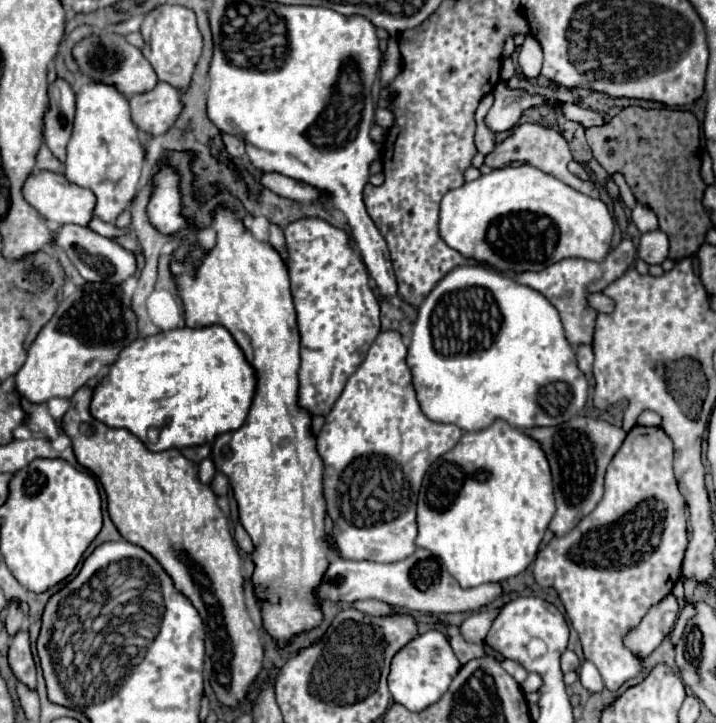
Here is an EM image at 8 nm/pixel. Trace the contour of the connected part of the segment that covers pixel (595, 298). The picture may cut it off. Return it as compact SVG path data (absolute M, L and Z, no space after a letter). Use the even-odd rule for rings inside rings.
M605 293L589 295L589 305L593 309L597 309L599 313L613 313L613 309L615 309L615 301L611 297L607 297Z

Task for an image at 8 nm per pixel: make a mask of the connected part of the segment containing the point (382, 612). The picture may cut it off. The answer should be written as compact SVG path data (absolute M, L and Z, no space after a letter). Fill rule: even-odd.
M355 601L353 607L367 613L367 615L373 615L373 617L385 617L385 615L395 613L393 607L389 603L383 603L383 601Z

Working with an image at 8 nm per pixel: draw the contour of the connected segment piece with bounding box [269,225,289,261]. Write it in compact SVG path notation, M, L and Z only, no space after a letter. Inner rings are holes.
M271 225L271 227L269 227L269 231L271 231L271 237L269 237L271 247L281 255L281 259L283 259L283 261L287 261L287 259L289 259L289 253L287 253L287 245L285 245L283 229L279 229L277 225Z

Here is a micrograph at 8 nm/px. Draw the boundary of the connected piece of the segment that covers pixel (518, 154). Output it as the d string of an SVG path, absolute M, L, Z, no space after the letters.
M525 123L525 125L519 125L513 129L513 133L503 141L503 143L497 143L497 149L493 153L489 153L485 157L485 165L497 169L497 167L505 167L509 161L525 161L527 165L533 165L557 179L561 179L563 183L567 183L569 187L589 195L589 197L599 197L599 189L591 183L591 181L583 181L579 177L575 177L569 169L567 169L567 163L571 161L571 149L567 145L567 141L559 135L559 131L555 129L547 129L543 125L531 125L531 123Z

